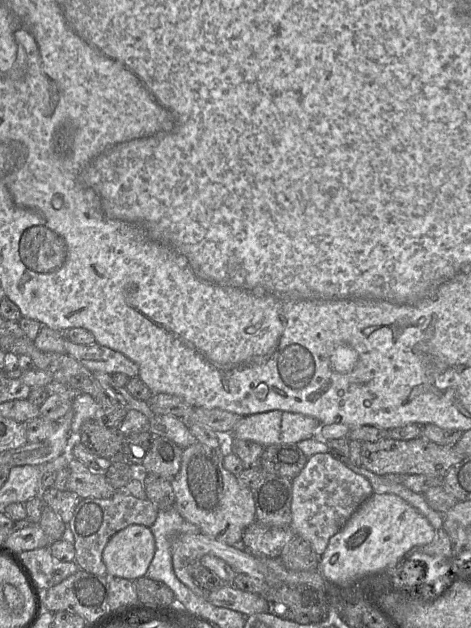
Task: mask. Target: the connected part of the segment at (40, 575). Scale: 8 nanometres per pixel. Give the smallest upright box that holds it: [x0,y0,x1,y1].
[20,547,80,591]

